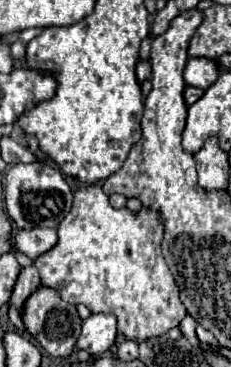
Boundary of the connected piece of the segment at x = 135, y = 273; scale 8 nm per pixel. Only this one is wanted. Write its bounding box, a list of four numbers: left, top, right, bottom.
[34,184,186,342]

